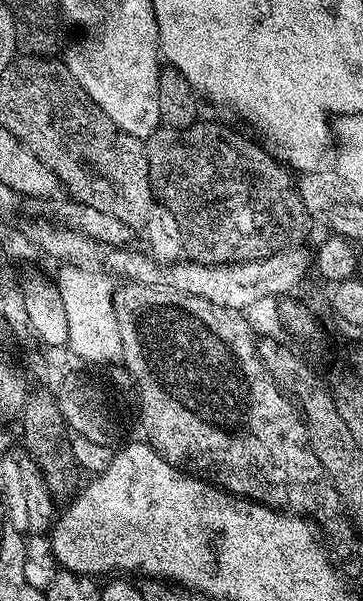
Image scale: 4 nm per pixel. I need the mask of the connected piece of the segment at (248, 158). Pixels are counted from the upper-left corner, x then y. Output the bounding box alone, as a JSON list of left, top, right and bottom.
[144,121,309,265]

